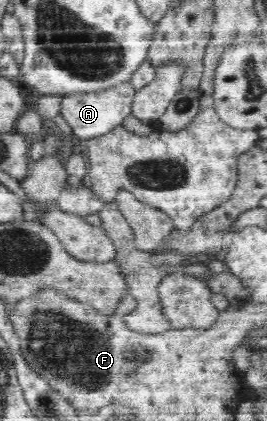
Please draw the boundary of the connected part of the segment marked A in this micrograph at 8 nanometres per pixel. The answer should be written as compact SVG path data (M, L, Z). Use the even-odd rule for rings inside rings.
M120 81L107 89L95 92L75 92L63 96L60 102L60 115L72 128L75 141L78 139L91 139L96 136L111 132L113 128L123 124L123 121L132 115L132 103L137 90L130 81Z

